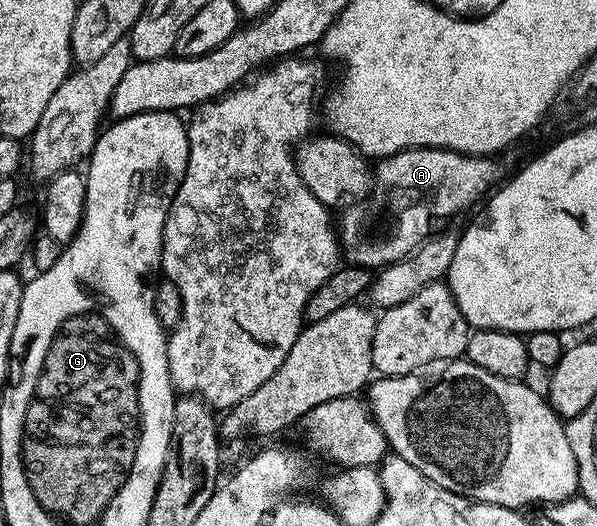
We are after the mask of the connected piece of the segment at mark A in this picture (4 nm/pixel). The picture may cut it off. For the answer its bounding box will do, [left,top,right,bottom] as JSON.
[341,148,498,270]

